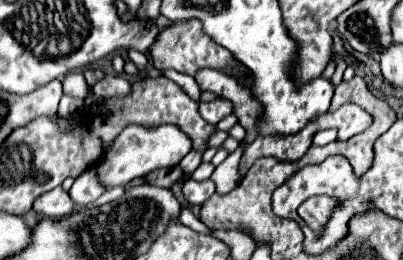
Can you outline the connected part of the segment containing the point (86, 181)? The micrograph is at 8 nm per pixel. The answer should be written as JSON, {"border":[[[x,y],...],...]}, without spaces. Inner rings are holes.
{"border":[[[89,166],[79,178],[75,178],[69,196],[77,206],[89,206],[105,192],[105,186],[99,182],[95,166]]]}

